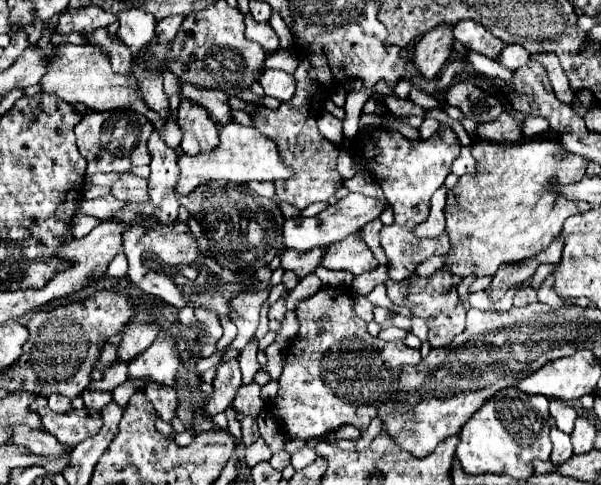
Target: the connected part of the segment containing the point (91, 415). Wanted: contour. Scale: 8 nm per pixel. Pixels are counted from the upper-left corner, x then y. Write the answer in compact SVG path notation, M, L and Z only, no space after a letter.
M37 397L31 403L31 409L41 417L43 429L55 435L61 443L75 447L87 437L97 435L101 429L101 413L97 409L79 409L79 413L55 413L47 405L47 397Z

